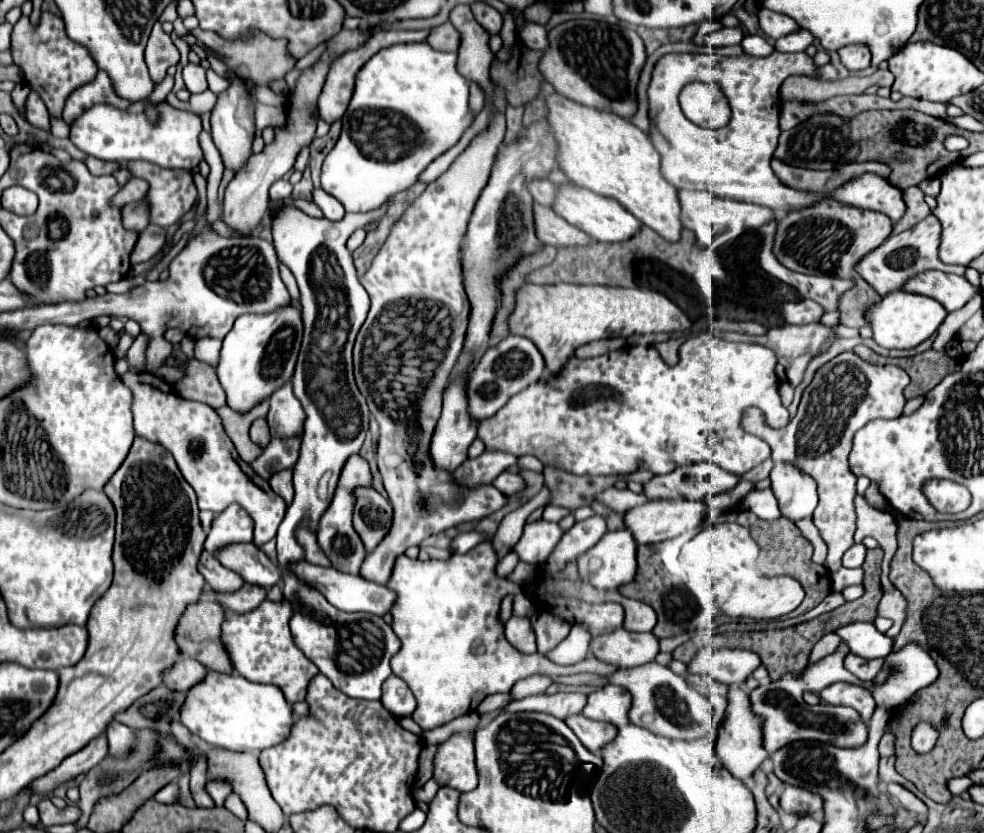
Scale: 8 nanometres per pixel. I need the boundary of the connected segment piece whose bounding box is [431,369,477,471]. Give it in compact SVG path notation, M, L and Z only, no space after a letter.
M465 369L443 393L443 411L435 427L435 437L431 437L431 459L435 461L435 469L455 471L467 459L467 449L477 435L477 421L473 421L467 413L467 393L465 393L467 371L469 369Z

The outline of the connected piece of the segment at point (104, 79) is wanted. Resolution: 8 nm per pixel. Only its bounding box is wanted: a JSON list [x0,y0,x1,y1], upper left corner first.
[63,71,129,125]

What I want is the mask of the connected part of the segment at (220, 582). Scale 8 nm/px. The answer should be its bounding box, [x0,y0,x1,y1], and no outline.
[199,551,243,593]

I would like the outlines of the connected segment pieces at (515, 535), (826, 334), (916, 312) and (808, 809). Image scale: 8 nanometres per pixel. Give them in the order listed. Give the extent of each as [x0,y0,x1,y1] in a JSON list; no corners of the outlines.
[[491,497,537,559],[733,323,835,385],[865,291,945,349],[779,785,823,813]]

